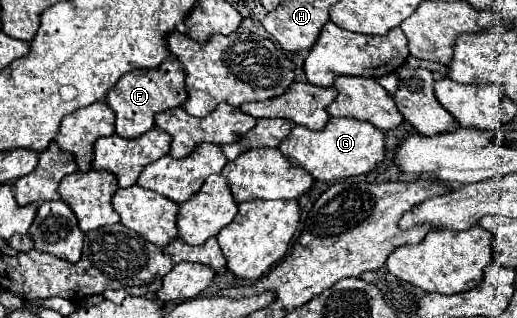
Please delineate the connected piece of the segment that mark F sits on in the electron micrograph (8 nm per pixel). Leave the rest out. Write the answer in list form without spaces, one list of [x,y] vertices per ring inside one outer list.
[[[165,59],[159,67],[155,69],[135,69],[131,73],[125,73],[107,93],[107,105],[115,111],[115,131],[121,137],[133,139],[149,129],[155,127],[153,117],[155,113],[173,109],[183,105],[187,93],[185,93],[185,79],[183,79],[183,69],[175,59]]]

